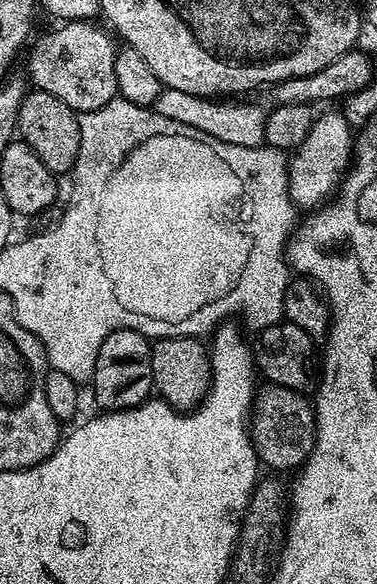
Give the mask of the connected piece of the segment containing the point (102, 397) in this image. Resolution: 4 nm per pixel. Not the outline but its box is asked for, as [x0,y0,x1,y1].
[92,329,155,410]

